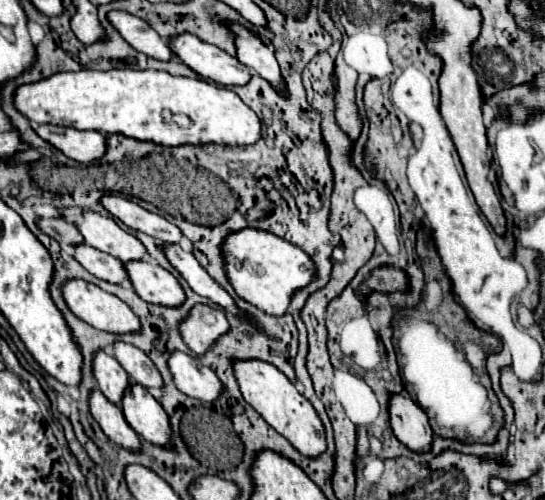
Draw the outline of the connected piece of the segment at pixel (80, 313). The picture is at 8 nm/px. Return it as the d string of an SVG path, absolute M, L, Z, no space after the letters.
M72 278L72 282L62 286L62 296L80 320L98 330L126 334L140 328L138 316L120 298L104 292L92 282Z

